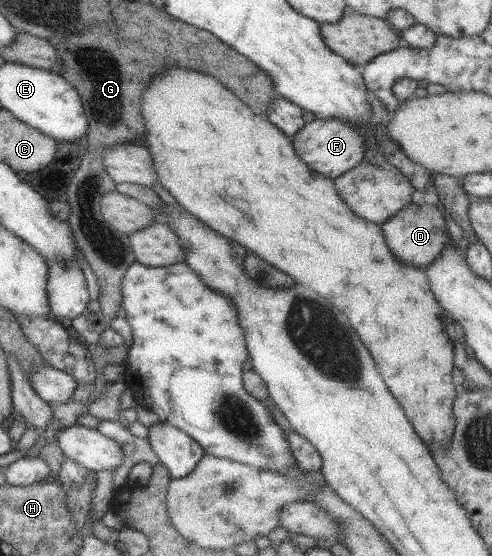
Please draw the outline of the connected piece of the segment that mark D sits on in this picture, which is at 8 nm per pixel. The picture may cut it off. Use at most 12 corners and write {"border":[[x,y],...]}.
{"border":[[409,203],[384,221],[386,246],[426,267],[448,241],[442,213]]}

